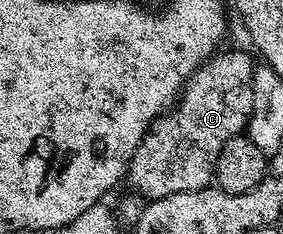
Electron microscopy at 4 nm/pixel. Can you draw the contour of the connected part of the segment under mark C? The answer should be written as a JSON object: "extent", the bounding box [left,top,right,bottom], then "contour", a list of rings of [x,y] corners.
{"extent":[128,52,256,201],"contour":[[[224,52],[211,56],[187,79],[176,101],[176,107],[154,121],[153,128],[147,132],[142,145],[136,150],[130,163],[128,184],[136,191],[143,192],[147,201],[159,200],[168,194],[195,192],[211,187],[215,183],[214,171],[220,158],[220,150],[224,150],[224,142],[247,131],[250,115],[254,112],[256,60],[246,52]]]}

